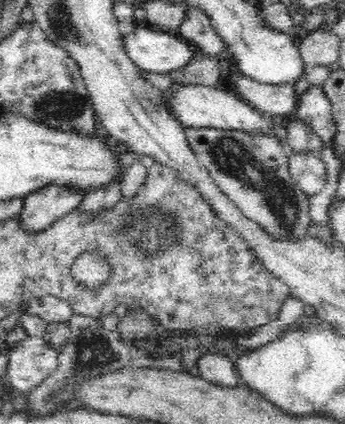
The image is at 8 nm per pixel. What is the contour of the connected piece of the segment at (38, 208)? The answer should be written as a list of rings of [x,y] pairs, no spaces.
[[[48,185],[25,198],[18,214],[20,229],[29,236],[51,227],[57,220],[71,213],[84,198],[80,189]]]

